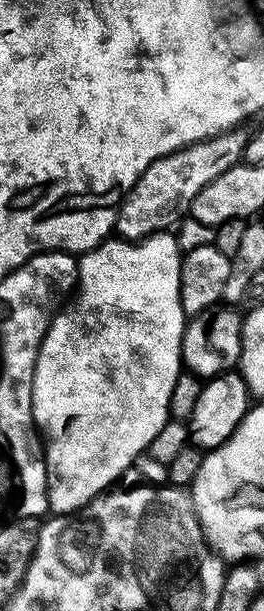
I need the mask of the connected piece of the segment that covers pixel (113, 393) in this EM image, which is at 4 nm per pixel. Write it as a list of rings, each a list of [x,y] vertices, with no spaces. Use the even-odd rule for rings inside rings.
[[[176,227],[157,228],[153,232],[131,233],[127,230],[114,230],[93,245],[80,257],[79,272],[83,279],[81,284],[81,308],[65,308],[49,321],[47,330],[41,339],[35,362],[33,375],[33,410],[37,414],[36,427],[46,443],[53,442],[51,448],[46,447],[45,467],[49,470],[49,512],[65,516],[68,512],[78,512],[85,504],[102,495],[110,486],[122,479],[128,467],[139,459],[145,447],[167,428],[168,394],[171,382],[179,375],[177,367],[177,340],[180,338],[183,313],[179,302],[179,262],[183,251],[183,243],[177,237]]]

